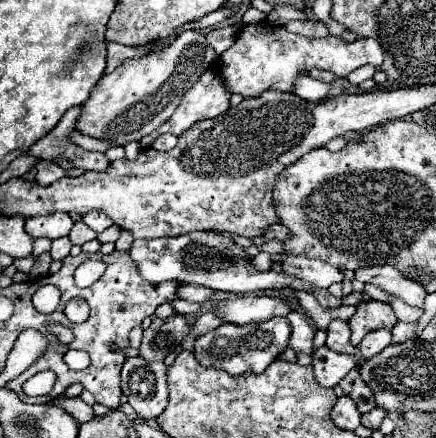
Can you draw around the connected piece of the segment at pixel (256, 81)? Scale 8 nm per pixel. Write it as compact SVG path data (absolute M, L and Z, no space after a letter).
M256 23L242 27L236 43L222 53L220 63L220 73L224 75L230 93L240 93L242 97L258 97L266 89L292 93L294 79L302 69L306 73L310 69L326 69L336 77L348 77L354 69L364 65L380 69L382 47L380 43L376 43L376 39L356 39L354 43L344 43L334 35L328 35L326 39L308 39L290 33L286 27Z

